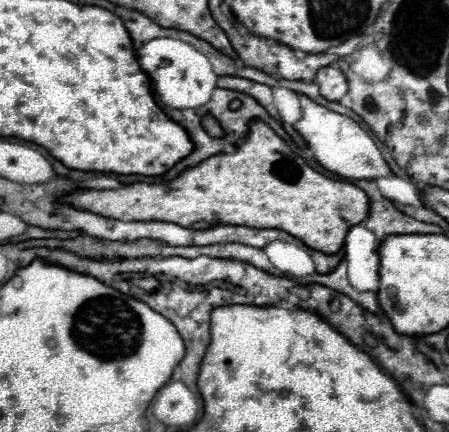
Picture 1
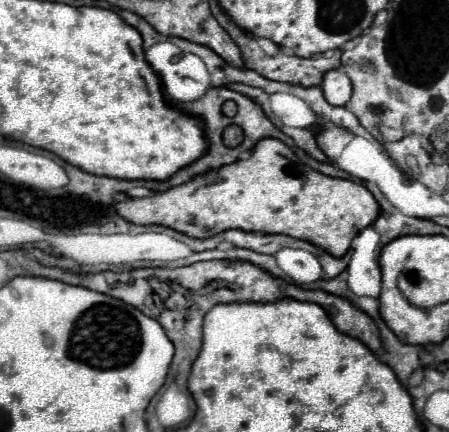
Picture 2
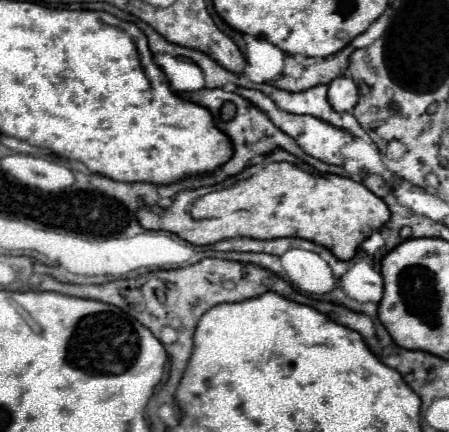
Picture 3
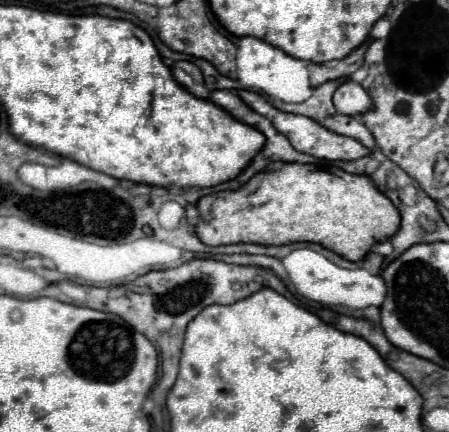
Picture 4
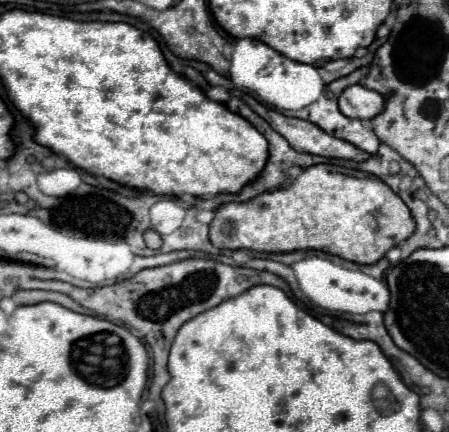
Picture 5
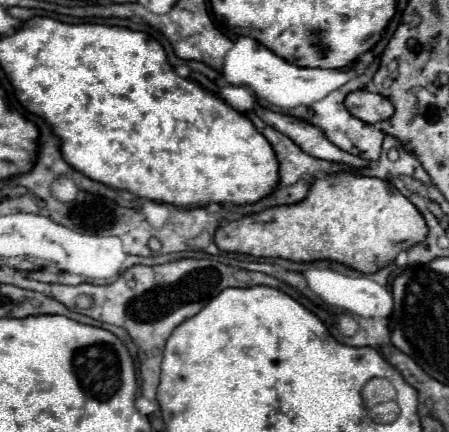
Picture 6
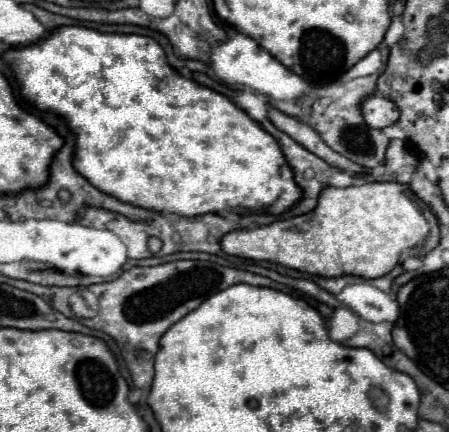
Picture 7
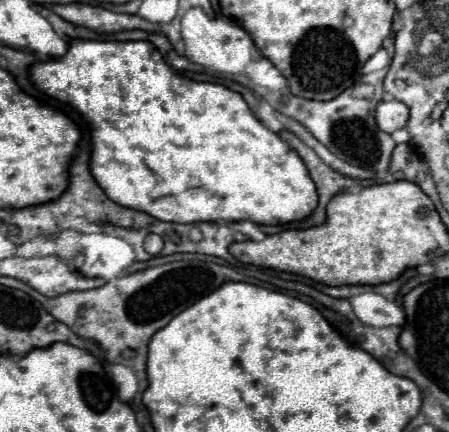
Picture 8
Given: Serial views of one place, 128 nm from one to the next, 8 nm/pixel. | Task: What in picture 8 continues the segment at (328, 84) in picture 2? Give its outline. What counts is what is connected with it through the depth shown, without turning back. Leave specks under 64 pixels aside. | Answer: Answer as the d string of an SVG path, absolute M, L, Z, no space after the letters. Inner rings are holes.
M392 100L392 102L380 102L376 106L376 126L382 130L382 132L388 132L392 134L394 130L406 126L406 120L408 120L408 108L398 102L398 100Z

